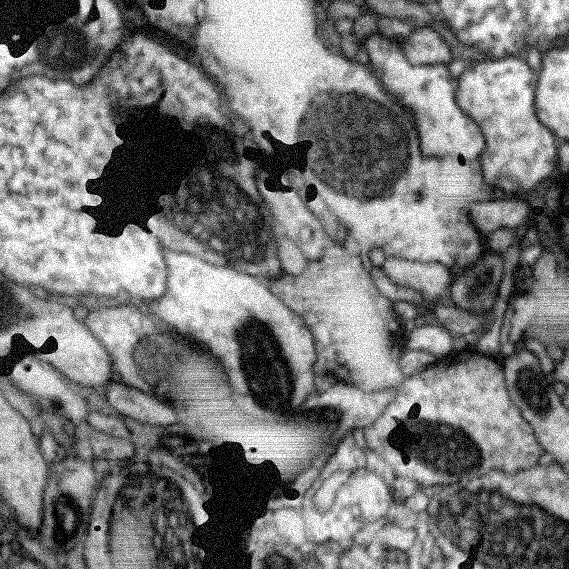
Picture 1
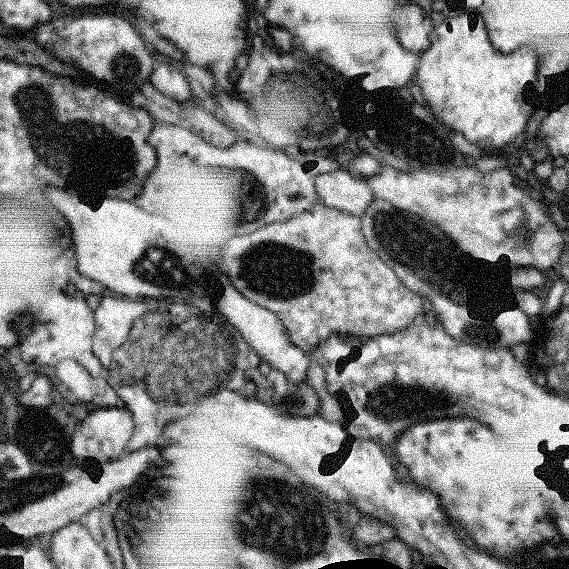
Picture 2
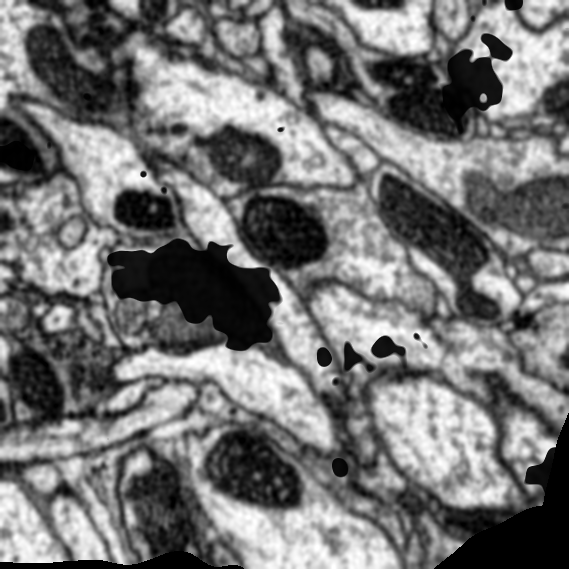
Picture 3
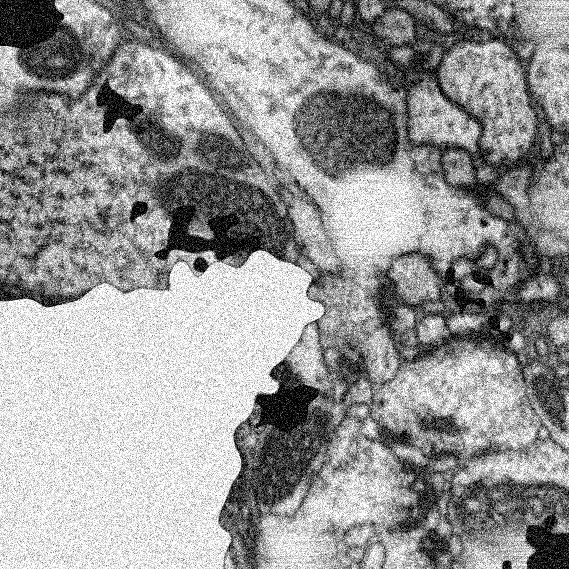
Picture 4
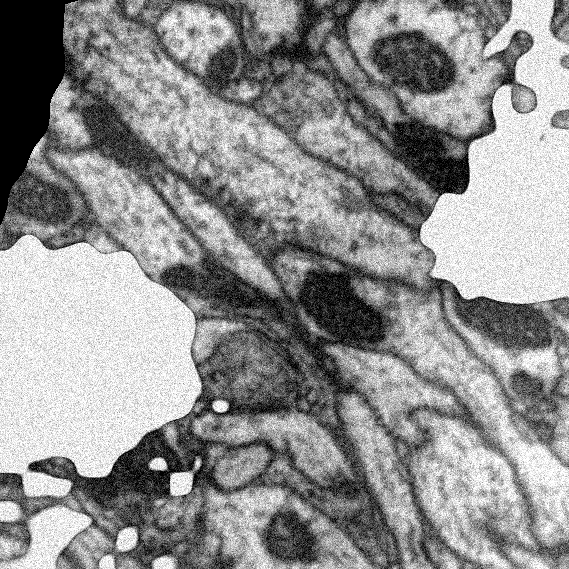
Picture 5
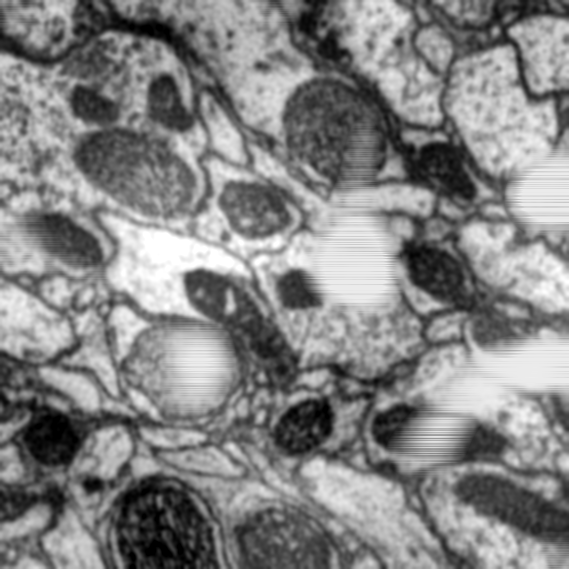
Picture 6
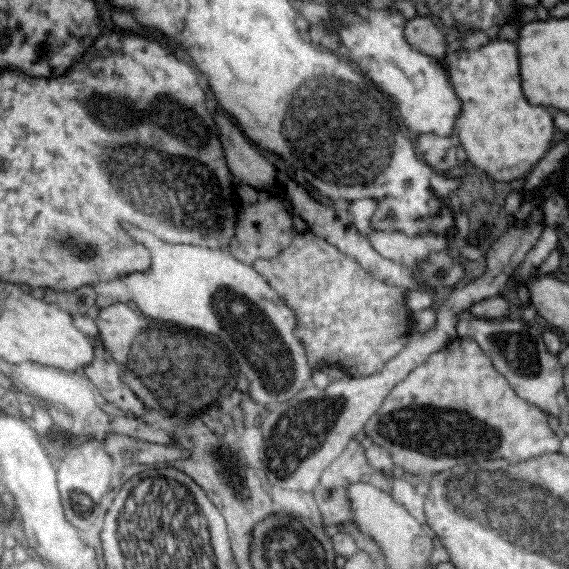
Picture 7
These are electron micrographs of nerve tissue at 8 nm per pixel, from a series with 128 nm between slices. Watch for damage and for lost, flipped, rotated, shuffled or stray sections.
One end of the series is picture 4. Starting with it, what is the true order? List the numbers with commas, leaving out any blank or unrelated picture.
4, 1, 7, 6, 2, 3, 5

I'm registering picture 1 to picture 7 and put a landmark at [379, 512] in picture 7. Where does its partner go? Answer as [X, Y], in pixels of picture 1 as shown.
[371, 525]

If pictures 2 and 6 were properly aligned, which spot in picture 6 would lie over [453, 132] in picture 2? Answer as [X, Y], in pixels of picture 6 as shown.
[483, 166]

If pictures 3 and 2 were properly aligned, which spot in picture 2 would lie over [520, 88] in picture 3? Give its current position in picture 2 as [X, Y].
[497, 106]

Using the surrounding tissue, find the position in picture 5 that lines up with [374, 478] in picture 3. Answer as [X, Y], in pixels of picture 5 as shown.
[423, 558]

